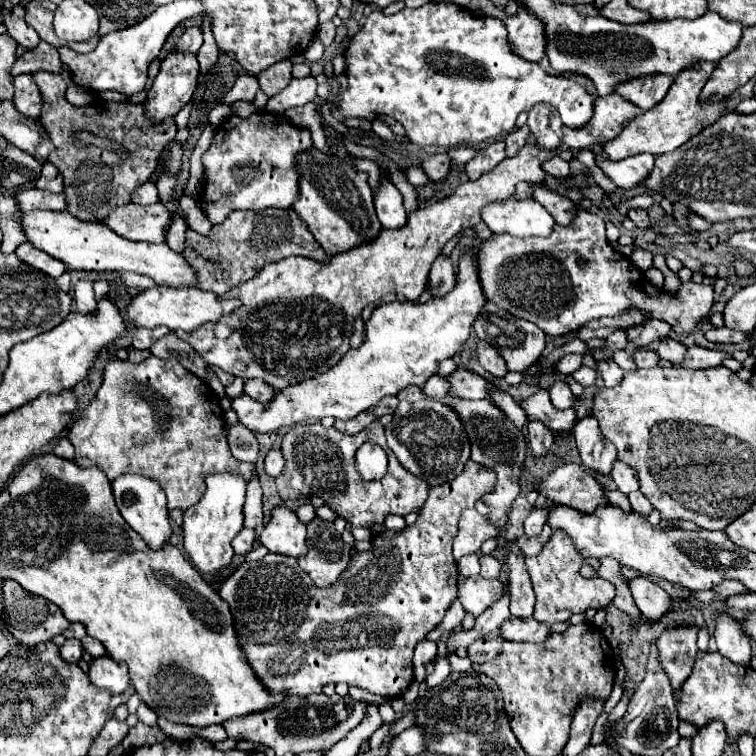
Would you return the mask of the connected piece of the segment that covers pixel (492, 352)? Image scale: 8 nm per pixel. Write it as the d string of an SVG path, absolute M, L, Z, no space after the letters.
M481 340L481 342L477 344L477 358L479 358L481 366L483 366L487 372L491 372L493 376L503 378L503 376L509 372L505 360L501 358L501 354L499 354L493 346L489 346L485 340Z

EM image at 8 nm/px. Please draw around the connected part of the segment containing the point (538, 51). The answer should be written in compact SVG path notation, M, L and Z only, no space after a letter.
M519 6L517 14L507 16L501 12L503 24L507 26L509 40L515 46L515 52L529 60L539 62L545 56L545 22L539 20L535 14L529 14L523 6Z

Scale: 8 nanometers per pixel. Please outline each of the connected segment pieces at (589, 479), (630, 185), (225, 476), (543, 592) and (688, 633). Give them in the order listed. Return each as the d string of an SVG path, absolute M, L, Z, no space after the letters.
M575 463L559 466L535 486L539 494L581 511L593 512L597 507L607 505L604 490L595 476Z
M599 154L597 164L613 180L613 184L617 188L633 190L643 180L647 180L647 176L651 174L653 164L655 164L655 156L653 154L639 154L639 156L631 156L631 158L623 160L623 162L611 162L609 158L603 158L603 154Z
M219 472L205 476L205 486L207 488L201 500L183 512L183 536L185 550L195 566L207 576L217 576L223 568L231 564L235 554L231 548L231 540L243 528L243 502L247 482L241 474Z
M553 530L551 538L543 544L543 550L539 552L539 556L533 556L533 558L525 556L525 568L533 582L533 590L537 594L537 604L535 604L535 614L533 614L535 620L551 626L555 622L567 622L573 614L585 612L587 608L599 610L611 604L615 596L613 584L603 578L583 578L579 574L583 560L591 564L593 568L599 568L599 560L583 558L577 552L573 540L563 530Z
M697 626L667 628L657 640L659 664L663 666L673 692L689 678L697 654Z

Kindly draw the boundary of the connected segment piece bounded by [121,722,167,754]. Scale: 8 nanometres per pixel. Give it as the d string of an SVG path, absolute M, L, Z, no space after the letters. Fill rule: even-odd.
M137 722L137 726L127 732L127 736L123 738L121 744L123 744L123 748L127 750L127 754L131 754L133 750L137 750L137 748L141 748L141 746L145 746L145 744L159 742L159 740L163 740L163 738L167 738L167 736L165 736L157 726L147 726L147 724Z

